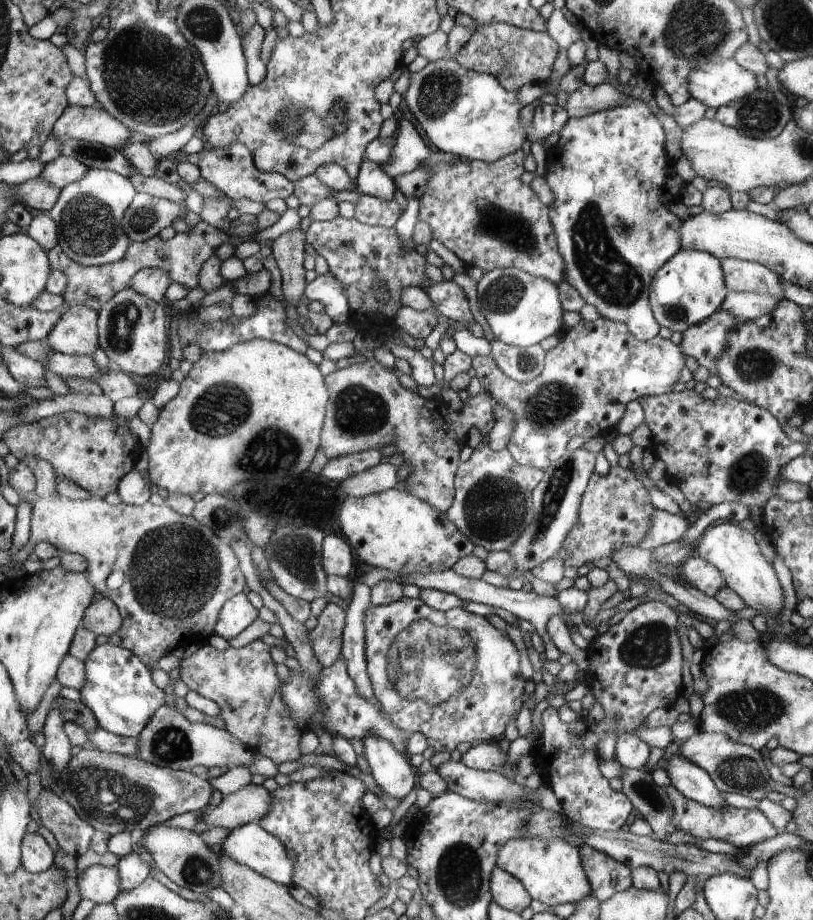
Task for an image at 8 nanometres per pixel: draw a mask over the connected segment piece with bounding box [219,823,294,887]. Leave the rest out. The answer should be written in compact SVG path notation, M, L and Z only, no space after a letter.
M244 824L236 826L228 832L227 837L219 844L219 850L228 854L234 862L250 867L257 874L283 886L292 885L294 879L293 858L286 854L284 844L276 836L266 831L260 824Z

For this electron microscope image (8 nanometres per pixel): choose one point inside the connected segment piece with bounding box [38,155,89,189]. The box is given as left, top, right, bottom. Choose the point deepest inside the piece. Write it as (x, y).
(63, 170)

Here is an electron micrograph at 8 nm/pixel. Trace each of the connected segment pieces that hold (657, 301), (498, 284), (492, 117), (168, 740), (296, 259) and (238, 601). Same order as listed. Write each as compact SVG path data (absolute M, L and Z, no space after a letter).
M683 249L674 254L653 278L650 306L661 327L684 333L690 326L700 324L721 310L729 292L720 259L708 252Z
M514 267L498 268L486 272L480 278L480 282L478 282L478 306L481 307L481 314L484 315L495 339L506 345L520 348L530 347L540 343L540 340L552 336L552 334L558 336L558 332L562 328L564 310L562 310L557 284L546 280L546 278L536 278L536 276Z
M454 59L432 61L420 72L410 73L410 86L404 92L403 99L424 138L442 153L469 161L492 163L518 152L526 142L526 128L520 120L522 104L518 102L516 93L508 92L493 75L467 70Z
M168 705L156 710L138 736L138 752L130 754L130 758L137 758L161 768L182 771L190 771L198 765L229 769L238 766L248 767L256 762L258 756L256 751L251 750L225 729L220 730L206 723L190 722L181 712Z
M300 227L294 228L294 230L290 230L290 232L284 232L284 234L278 236L278 238L274 240L274 244L272 244L273 258L280 269L280 273L282 273L283 297L286 300L286 304L294 307L294 309L297 308L300 301L305 300L302 296L305 294L305 288L309 283L306 280L304 266L306 257L304 246L306 246L305 234L300 230Z
M240 593L222 606L214 632L222 639L234 638L258 618L258 613L259 610L249 602L247 596Z

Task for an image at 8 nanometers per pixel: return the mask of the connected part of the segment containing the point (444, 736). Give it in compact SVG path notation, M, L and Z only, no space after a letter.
M404 597L388 605L371 605L366 610L364 634L367 674L381 710L407 734L424 734L434 752L452 753L460 742L500 739L524 704L526 682L520 674L520 654L507 632L494 628L486 617L461 607L438 611L422 600Z

